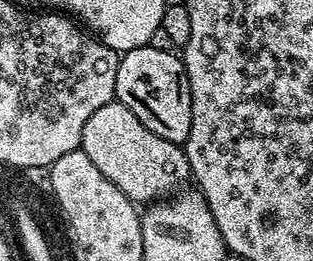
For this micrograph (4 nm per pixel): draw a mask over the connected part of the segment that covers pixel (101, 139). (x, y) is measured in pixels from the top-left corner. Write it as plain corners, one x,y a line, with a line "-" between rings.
117,100
104,104
104,108
88,116
80,149
96,168
100,168
100,172
104,172
107,180
116,184
116,188
135,204
154,204
169,199
183,189
182,181
190,178
185,149
179,143
164,140
156,136
156,132
144,128
140,119

